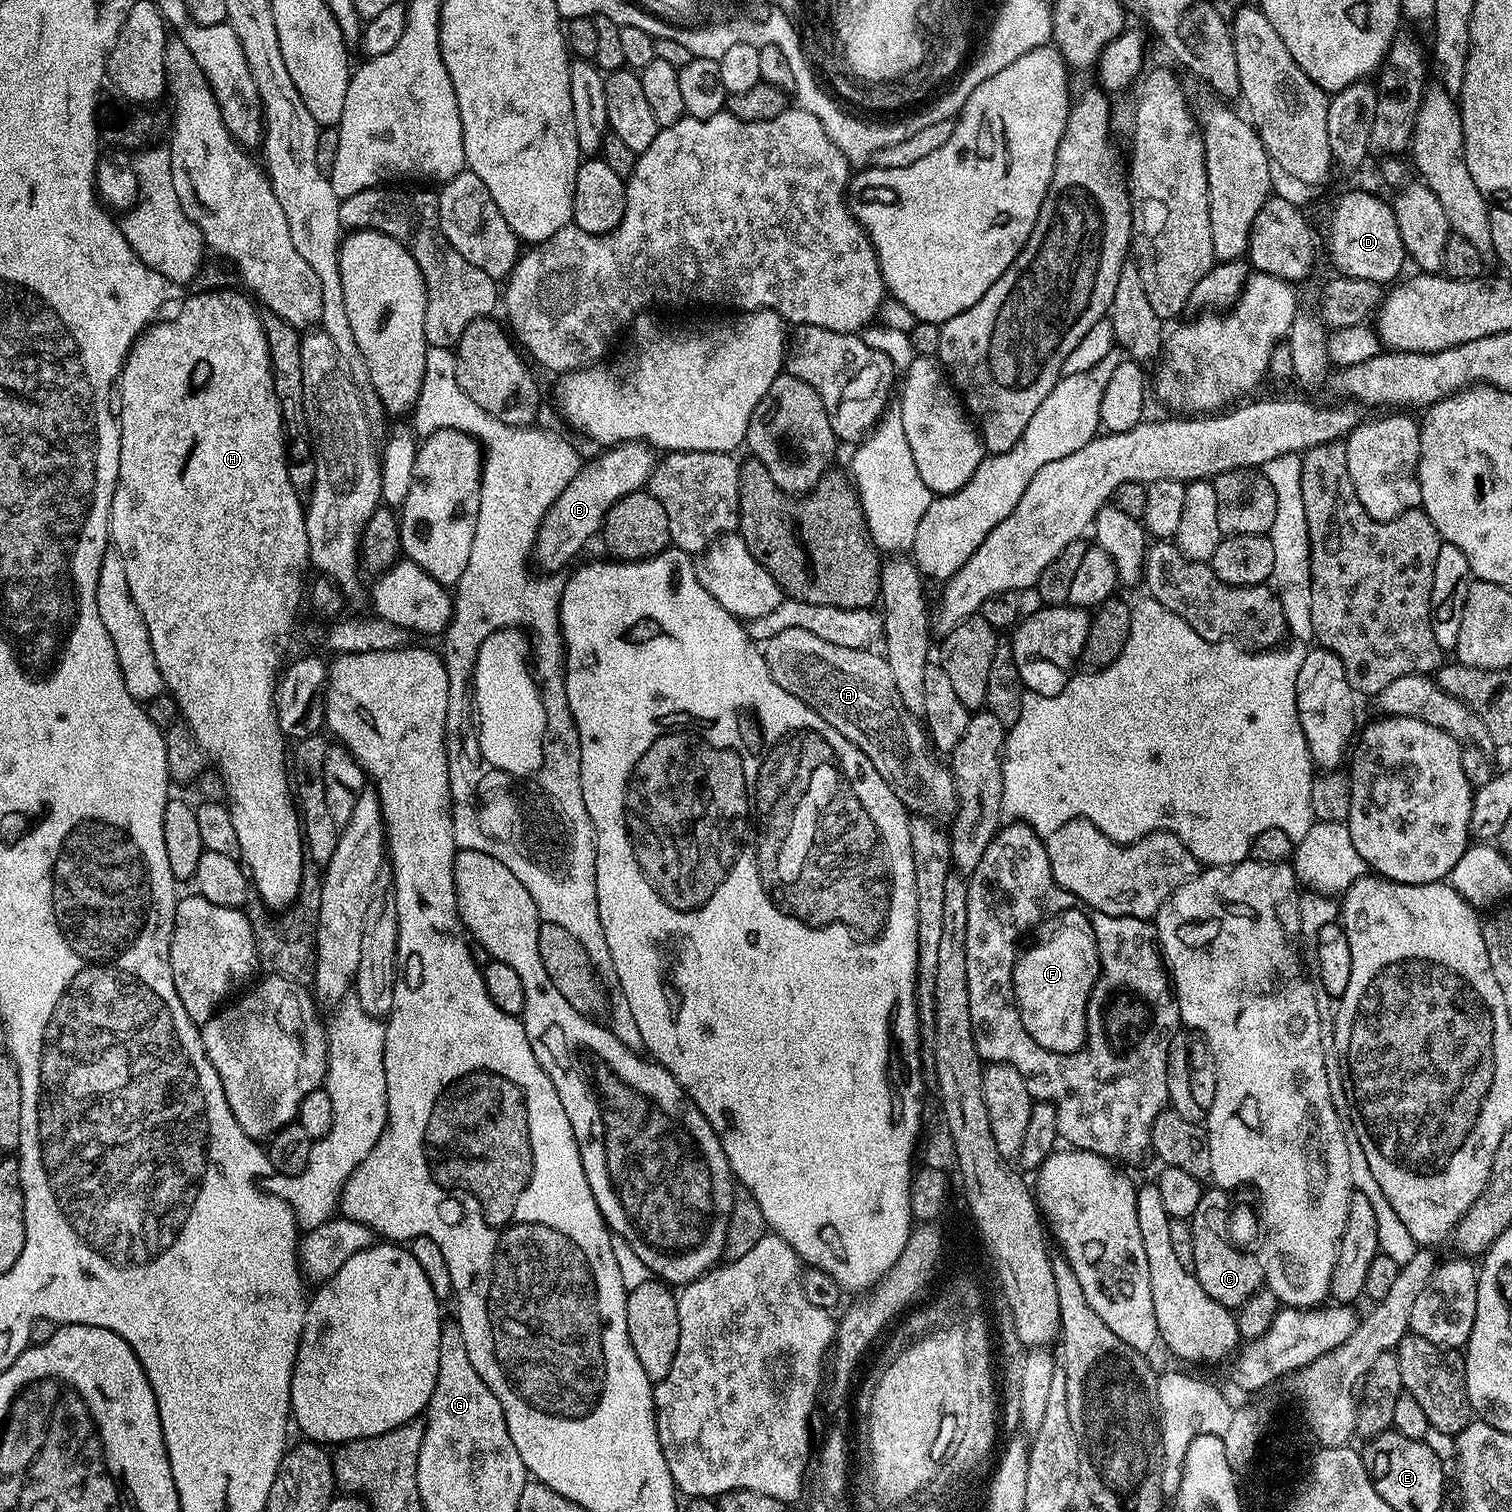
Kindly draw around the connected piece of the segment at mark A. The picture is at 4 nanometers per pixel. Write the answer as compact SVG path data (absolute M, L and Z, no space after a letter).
M782 630L782 634L774 634L774 638L763 641L764 661L770 670L770 678L786 690L786 694L794 694L810 710L814 710L838 734L842 734L851 744L858 746L866 758L882 774L882 778L899 794L909 813L927 816L937 822L947 821L956 815L956 780L951 771L939 764L928 733L921 721L911 716L902 704L902 698L894 687L894 677L890 666L879 651L867 648L847 648L834 646L834 642L826 642L818 638L818 634L810 634L810 630Z

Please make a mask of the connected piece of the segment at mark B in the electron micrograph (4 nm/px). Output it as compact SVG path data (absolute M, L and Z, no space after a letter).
M633 442L631 444L614 444L603 449L601 456L596 456L592 461L581 463L578 474L574 474L574 478L570 482L570 486L566 486L566 490L562 490L562 494L558 494L558 498L554 498L554 502L550 506L548 513L542 518L540 528L536 532L536 547L534 549L534 560L545 568L545 573L552 574L555 568L560 568L563 564L568 563L574 556L578 555L584 548L584 543L591 538L592 535L599 533L604 527L604 515L615 506L622 498L626 498L630 494L641 491L647 485L648 480L652 477L654 469L658 464L658 456L649 445L643 442Z

